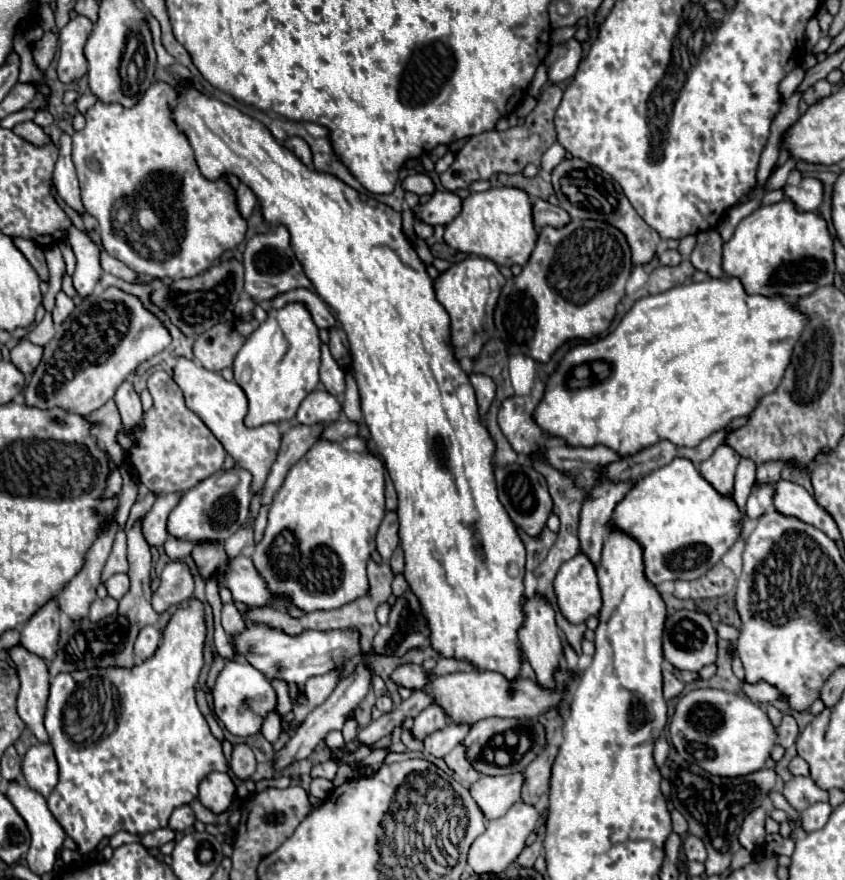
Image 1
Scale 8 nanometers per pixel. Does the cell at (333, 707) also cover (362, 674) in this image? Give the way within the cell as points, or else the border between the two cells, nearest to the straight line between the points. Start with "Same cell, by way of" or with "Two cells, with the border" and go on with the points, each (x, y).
Same cell, by way of (345, 703)

